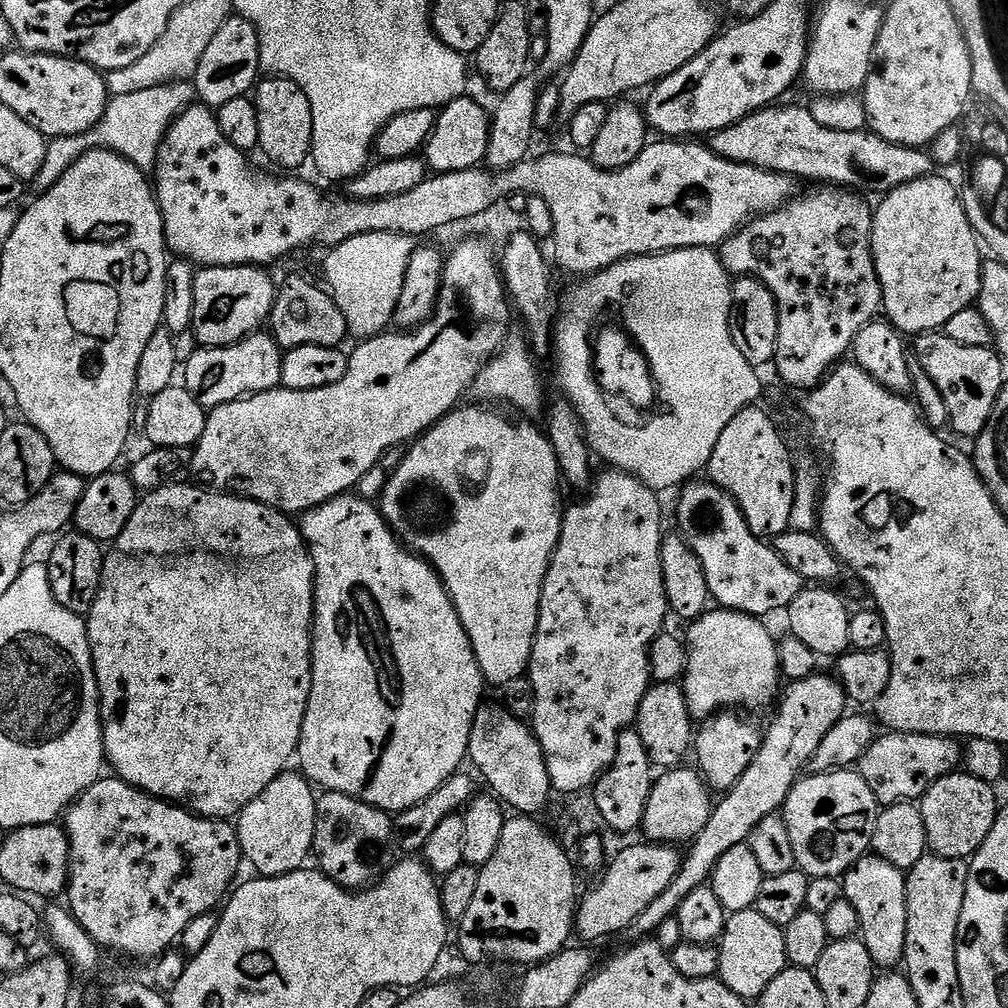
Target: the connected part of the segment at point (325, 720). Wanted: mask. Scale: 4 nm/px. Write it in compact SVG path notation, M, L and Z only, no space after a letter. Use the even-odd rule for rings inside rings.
M357 494L336 496L317 508L299 517L298 527L308 543L308 552L316 571L314 590L314 614L312 615L312 685L310 702L306 706L306 718L302 722L300 747L298 749L299 771L311 780L317 789L324 792L341 792L356 800L366 802L389 814L395 814L430 798L438 786L442 786L451 776L461 771L460 763L468 760L470 730L474 726L476 712L485 699L486 681L478 666L474 646L458 618L458 610L444 588L439 574L427 560L404 547L380 513L379 507L371 500L364 500Z

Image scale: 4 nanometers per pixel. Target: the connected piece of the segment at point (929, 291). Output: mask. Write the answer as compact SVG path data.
M933 174L906 182L906 186L898 186L881 200L884 201L875 205L872 214L872 253L882 286L883 315L901 334L943 330L958 310L966 310L979 301L984 269L984 260L980 256L982 241L972 229L961 189L956 189L946 177Z

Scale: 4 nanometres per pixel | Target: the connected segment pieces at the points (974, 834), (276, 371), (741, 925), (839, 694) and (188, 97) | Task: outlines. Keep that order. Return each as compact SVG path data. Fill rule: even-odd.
M966 770L949 772L934 782L934 786L930 786L918 801L922 822L926 822L928 852L955 860L968 860L975 856L996 821L996 791L993 785L982 782L982 778L974 778Z
M253 334L225 348L200 346L183 365L182 384L204 409L211 410L255 392L269 392L271 388L281 387L283 361L280 345L268 334Z
M755 908L733 912L724 924L724 933L718 941L720 950L720 971L718 978L734 994L746 1002L759 1000L760 995L789 967L786 958L786 938L784 930L770 918L758 914Z
M817 674L805 680L794 680L783 689L775 705L776 717L768 732L766 728L763 733L754 762L750 762L746 774L734 782L732 789L715 801L706 830L702 830L702 834L687 845L680 861L680 872L674 874L674 882L670 882L670 886L666 886L666 890L662 890L662 894L658 894L658 898L654 898L654 902L642 910L642 914L638 914L630 929L633 937L651 937L658 926L666 922L666 918L675 916L678 906L686 902L692 890L703 888L711 881L714 866L718 866L718 858L722 858L726 850L745 843L762 818L775 816L783 809L790 790L805 775L814 754L818 754L822 738L834 730L836 723L846 714L847 708L844 707L849 707L850 701L844 687L839 680L828 676Z
M187 83L163 84L153 86L150 90L138 90L134 94L122 94L111 97L106 114L94 126L91 132L83 136L57 136L49 143L46 150L46 162L42 162L42 170L38 170L34 184L37 189L47 190L62 178L62 174L76 159L93 148L105 148L107 152L117 152L134 166L145 170L156 167L158 150L168 133L168 127L184 113L193 103L194 96ZM189 92L189 93L188 93Z

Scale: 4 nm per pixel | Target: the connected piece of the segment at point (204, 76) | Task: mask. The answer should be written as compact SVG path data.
M233 14L210 41L206 54L202 54L194 77L194 92L199 103L215 110L226 106L226 102L234 102L234 98L248 96L261 76L258 30L244 16Z

